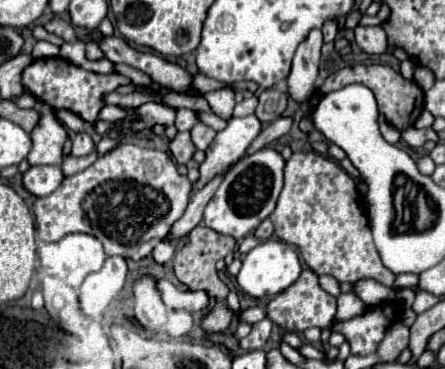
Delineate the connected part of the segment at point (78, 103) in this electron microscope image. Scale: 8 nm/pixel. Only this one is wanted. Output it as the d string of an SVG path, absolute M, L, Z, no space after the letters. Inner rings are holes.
M56 56L56 58L38 58L32 60L24 72L22 72L22 84L24 88L40 102L52 106L54 110L72 110L74 114L78 114L82 120L90 122L94 126L96 134L106 134L108 130L122 130L120 122L104 122L98 118L100 110L104 108L104 96L108 92L114 92L118 86L126 86L130 84L130 80L122 74L108 74L108 76L100 76L94 72L88 72L84 68L78 68L74 64L70 64L68 60Z

